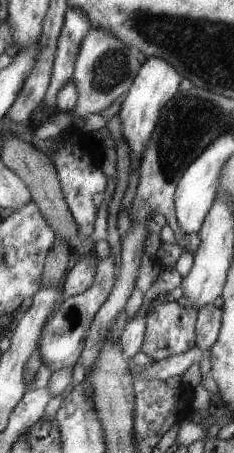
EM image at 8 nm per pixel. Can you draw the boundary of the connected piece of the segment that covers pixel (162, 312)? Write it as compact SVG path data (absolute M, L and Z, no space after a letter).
M151 301L152 307L145 314L145 331L139 351L155 360L180 355L192 349L196 342L195 322L197 311L180 307L176 301Z

